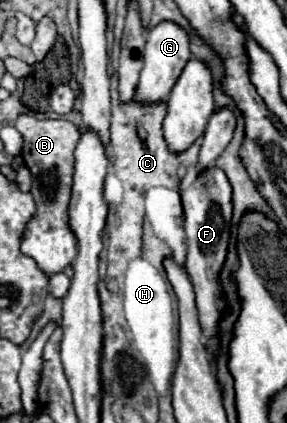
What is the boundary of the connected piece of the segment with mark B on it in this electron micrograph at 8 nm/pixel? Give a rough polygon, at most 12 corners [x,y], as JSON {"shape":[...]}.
{"shape":[[16,120],[36,218],[22,252],[46,276],[78,256],[72,122]]}

